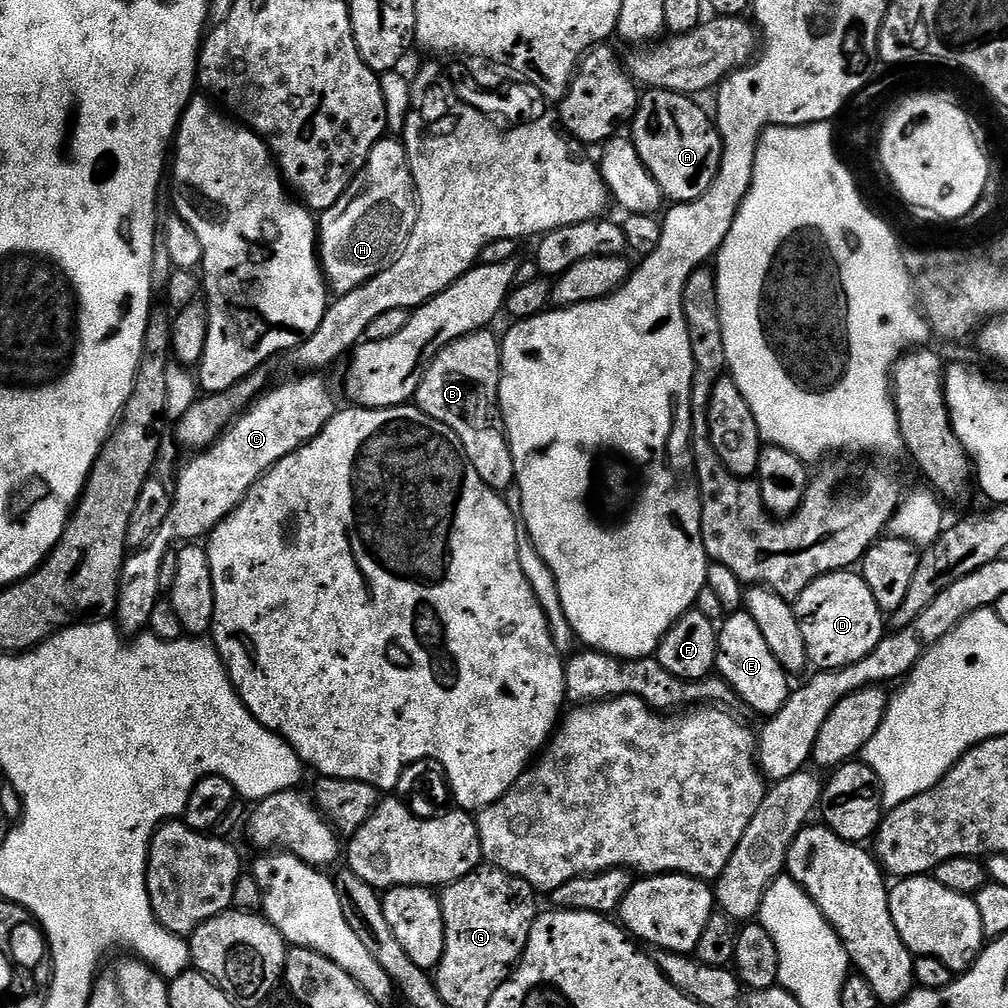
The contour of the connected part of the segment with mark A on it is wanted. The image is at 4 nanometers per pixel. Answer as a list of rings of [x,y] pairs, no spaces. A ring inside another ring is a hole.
[[[653,88],[645,91],[640,97],[640,103],[636,105],[636,115],[630,121],[630,138],[638,150],[638,158],[650,170],[654,182],[664,191],[669,201],[685,204],[696,200],[706,190],[710,190],[710,182],[720,169],[720,159],[724,151],[720,141],[720,131],[717,130],[713,117],[700,104],[695,104],[691,95],[683,92],[671,92],[661,88]]]

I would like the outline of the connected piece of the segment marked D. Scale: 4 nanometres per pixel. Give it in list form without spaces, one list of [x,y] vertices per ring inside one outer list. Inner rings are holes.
[[[852,570],[824,573],[796,597],[794,607],[809,661],[820,670],[845,668],[850,662],[858,662],[858,658],[866,658],[886,635],[885,613],[874,602],[870,586]]]

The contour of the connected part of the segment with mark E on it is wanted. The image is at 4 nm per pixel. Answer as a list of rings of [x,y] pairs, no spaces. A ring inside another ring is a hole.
[[[747,610],[733,612],[719,625],[718,654],[716,655],[716,672],[720,679],[728,683],[728,687],[736,693],[737,701],[741,705],[753,708],[763,718],[771,718],[786,706],[790,695],[788,688],[789,673],[774,658],[770,646],[766,646],[766,638],[762,638],[762,630],[750,618]]]

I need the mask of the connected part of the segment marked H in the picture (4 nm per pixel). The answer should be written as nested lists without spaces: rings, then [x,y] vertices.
[[[381,138],[370,150],[364,170],[348,191],[318,216],[318,255],[324,270],[324,279],[333,293],[352,292],[376,277],[382,270],[393,267],[402,249],[408,245],[414,230],[418,201],[416,183],[412,181],[412,171],[408,165],[408,155],[399,139]]]

